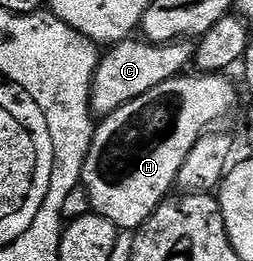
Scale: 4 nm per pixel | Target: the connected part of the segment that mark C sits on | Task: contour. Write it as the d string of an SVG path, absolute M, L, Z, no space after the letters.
M179 40L161 44L134 41L117 43L99 57L94 82L90 85L90 108L95 115L105 116L116 112L116 108L144 96L144 92L179 77L193 63L196 49L193 41Z

